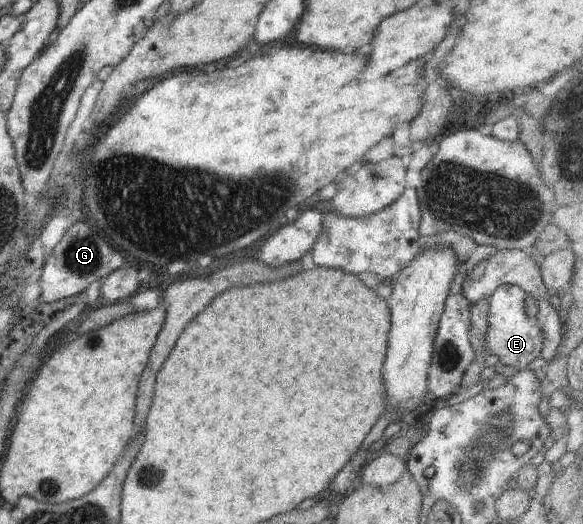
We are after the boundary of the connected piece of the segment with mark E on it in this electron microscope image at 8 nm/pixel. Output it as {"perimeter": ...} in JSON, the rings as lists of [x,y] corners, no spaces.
{"perimeter":[[[502,284],[490,296],[489,310],[486,316],[488,327],[482,331],[487,356],[495,354],[499,358],[498,364],[513,366],[518,371],[527,369],[527,365],[541,354],[544,339],[541,327],[538,325],[538,317],[529,317],[525,313],[527,295],[516,284]]]}

